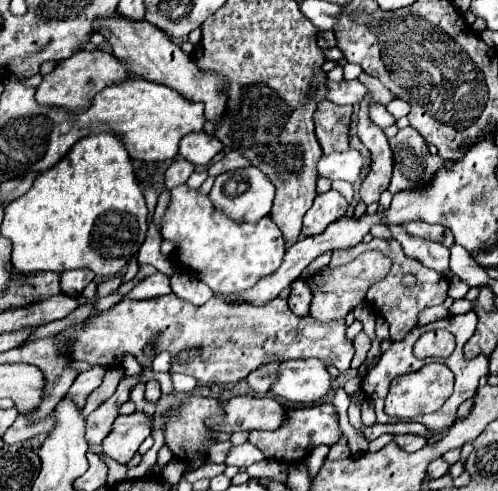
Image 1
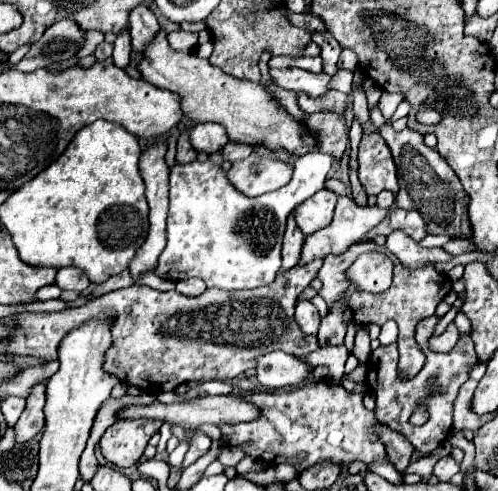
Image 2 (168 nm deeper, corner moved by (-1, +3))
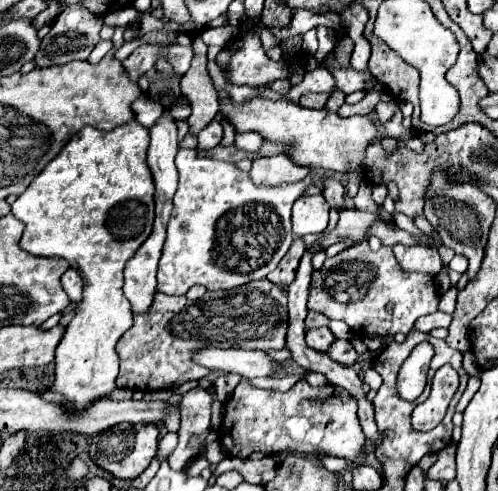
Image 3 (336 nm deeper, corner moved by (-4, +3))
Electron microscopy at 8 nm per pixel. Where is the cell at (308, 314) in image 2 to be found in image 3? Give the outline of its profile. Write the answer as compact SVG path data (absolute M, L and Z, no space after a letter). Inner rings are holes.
M310 328L310 330L306 330L306 344L314 350L326 352L332 342L334 342L334 334L328 328Z

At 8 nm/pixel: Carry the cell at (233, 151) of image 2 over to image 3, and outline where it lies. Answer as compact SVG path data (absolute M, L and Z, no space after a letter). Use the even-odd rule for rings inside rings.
M244 132L244 134L236 134L236 142L234 142L234 146L236 146L238 150L244 150L244 152L250 152L250 154L256 154L256 152L260 152L262 142L264 142L264 138L262 138L260 134Z

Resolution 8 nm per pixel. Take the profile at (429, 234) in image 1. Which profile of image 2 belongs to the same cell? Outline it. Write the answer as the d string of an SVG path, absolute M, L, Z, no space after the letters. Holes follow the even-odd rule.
M393 206L391 210L389 210L389 214L387 214L387 218L381 222L381 224L377 224L363 240L359 240L359 242L371 242L375 236L379 236L379 234L383 234L383 236L389 236L391 232L395 232L395 230L403 230L407 236L411 236L415 242L421 242L425 236L427 236L427 232L425 232L425 222L423 222L423 218L421 218L421 214L419 212L413 212L413 210L403 210L403 208L399 208L399 206Z

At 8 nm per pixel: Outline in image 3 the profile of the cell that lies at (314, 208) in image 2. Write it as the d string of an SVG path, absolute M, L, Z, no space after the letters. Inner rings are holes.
M322 194L298 198L292 208L294 234L300 238L308 234L320 234L328 226L328 212L330 206Z

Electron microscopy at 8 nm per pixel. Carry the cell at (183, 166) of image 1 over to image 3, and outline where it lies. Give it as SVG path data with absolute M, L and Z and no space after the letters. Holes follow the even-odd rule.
M194 34L192 46L194 46L194 60L190 70L180 80L180 90L192 108L192 114L188 118L190 134L198 136L200 130L206 128L216 118L220 106L218 106L218 92L214 90L206 70L206 44L200 40L198 34Z

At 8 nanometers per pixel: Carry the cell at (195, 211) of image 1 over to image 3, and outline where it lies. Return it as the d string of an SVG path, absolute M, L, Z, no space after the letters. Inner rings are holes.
M180 148L176 154L176 168L180 172L180 180L178 180L178 190L174 194L174 210L172 210L172 218L168 222L168 236L166 236L166 244L162 250L162 258L158 264L158 290L164 294L174 294L174 296L182 296L186 294L186 290L194 284L202 284L208 290L230 290L242 284L248 284L252 280L260 280L266 278L276 266L278 262L284 258L284 254L288 252L294 236L292 236L292 220L290 220L290 212L292 212L292 204L304 196L304 192L314 184L316 172L312 170L304 180L300 182L292 182L292 184L280 184L280 186L254 186L250 176L242 170L238 170L232 162L220 162L220 160L212 160L206 156L198 156L198 152L194 148Z

